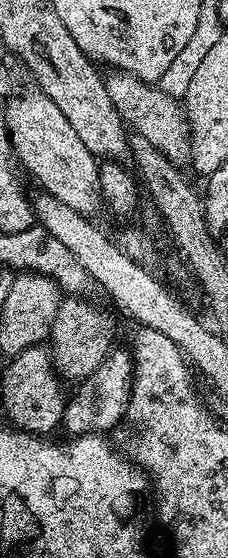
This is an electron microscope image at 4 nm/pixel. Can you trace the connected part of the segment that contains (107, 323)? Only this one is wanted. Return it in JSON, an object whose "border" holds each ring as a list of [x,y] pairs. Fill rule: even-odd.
{"border":[[[69,295],[62,298],[58,307],[51,336],[49,338],[50,357],[53,368],[62,380],[79,383],[91,375],[112,352],[115,337],[115,319],[111,312],[87,300],[81,295]]]}

